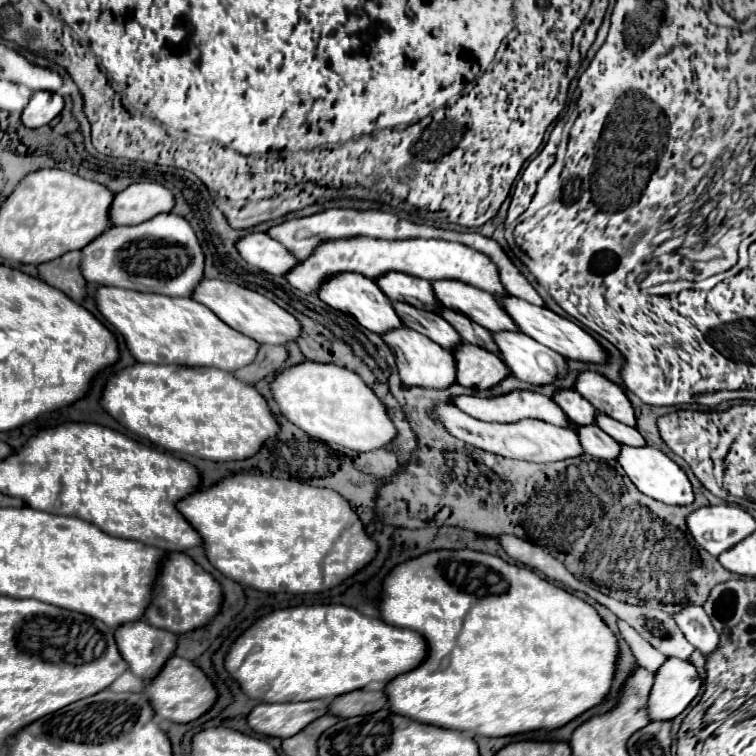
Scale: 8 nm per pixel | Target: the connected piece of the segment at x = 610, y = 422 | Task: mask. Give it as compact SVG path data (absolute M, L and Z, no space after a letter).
M598 415L596 417L596 425L606 431L612 439L616 439L620 445L628 445L628 447L644 447L644 437L638 433L638 429L628 427L616 419L608 419L606 415Z

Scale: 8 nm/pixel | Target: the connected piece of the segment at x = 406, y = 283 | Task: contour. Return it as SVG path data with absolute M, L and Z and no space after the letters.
M390 273L380 279L376 279L378 287L392 299L400 303L408 303L412 307L424 309L424 311L440 311L440 301L434 295L434 289L428 281L416 279L412 275L404 273Z

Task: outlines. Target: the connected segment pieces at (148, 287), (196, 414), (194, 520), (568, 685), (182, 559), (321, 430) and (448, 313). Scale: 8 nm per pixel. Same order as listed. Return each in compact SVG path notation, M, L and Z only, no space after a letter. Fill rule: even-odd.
M174 213L156 215L154 219L148 219L132 227L110 227L104 235L96 237L92 243L88 243L82 249L82 275L86 277L86 281L98 283L98 285L160 293L168 297L192 297L196 285L202 281L202 271L204 271L202 247L190 223L184 217L174 215Z
M136 363L132 367L122 369L108 381L102 393L102 405L116 421L120 421L132 433L152 441L154 445L166 451L194 455L210 461L248 459L260 451L266 439L274 437L280 431L278 421L274 419L266 399L258 393L256 387L246 385L244 381L236 379L232 373L214 367L200 369L200 367L182 367L182 365Z
M226 477L210 489L188 495L176 507L202 535L208 561L222 575L266 593L328 591L372 563L378 551L340 493L292 479Z
M464 549L464 551L430 551L418 559L410 559L406 563L398 565L384 579L382 591L384 591L382 601L380 601L382 619L390 625L418 631L420 635L424 635L424 639L428 641L428 647L430 647L430 655L426 657L426 661L418 669L408 671L408 673L392 679L386 685L388 709L392 713L404 715L404 717L414 719L418 723L438 725L444 729L472 731L472 733L482 735L482 737L512 737L512 735L520 735L520 733L528 733L528 731L560 729L566 723L580 717L582 713L586 713L588 709L602 705L610 693L612 679L616 673L616 659L618 659L618 641L616 641L614 633L608 629L608 625L602 621L602 617L596 613L596 609L592 605L588 605L580 597L564 591L562 587L556 587L554 583L548 583L546 579L542 579L538 573L534 573L530 569L516 567L516 565L502 561L500 557L470 551L470 549Z
M168 553L168 561L164 563L164 571L160 581L156 583L156 593L146 609L144 619L152 627L160 627L172 633L188 633L208 625L222 607L222 587L220 583L198 567L188 555L184 553Z
M314 361L288 367L274 379L272 395L288 421L318 441L342 445L352 451L376 451L396 439L396 427L386 405L360 375L346 367Z
M442 307L442 313L440 313L440 315L442 315L442 317L444 317L444 319L446 319L446 321L448 321L448 323L462 335L462 339L464 339L466 343L480 345L482 349L500 355L498 345L496 345L492 333L490 333L488 329L484 329L482 325L478 325L478 323L474 323L472 319L464 317L462 313L456 313L456 311L446 309L446 307Z

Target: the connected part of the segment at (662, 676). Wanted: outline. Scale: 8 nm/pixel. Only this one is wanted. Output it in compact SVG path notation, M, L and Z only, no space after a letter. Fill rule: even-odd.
M670 657L656 673L648 699L650 721L672 721L700 691L700 677L692 663Z

